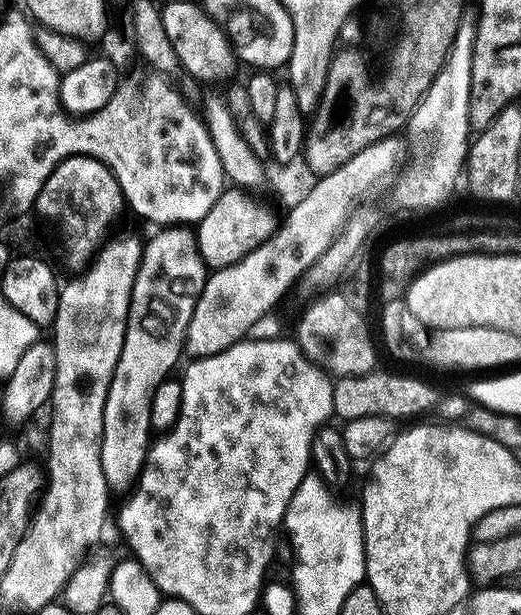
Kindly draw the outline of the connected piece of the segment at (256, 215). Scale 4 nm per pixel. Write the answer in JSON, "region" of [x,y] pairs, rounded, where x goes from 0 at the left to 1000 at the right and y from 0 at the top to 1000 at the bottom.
{"region":[[[428,311],[415,337],[376,366],[380,405],[397,437],[403,439],[436,436],[461,426],[530,376],[524,348],[499,327],[486,325],[478,311],[441,311]]]}

